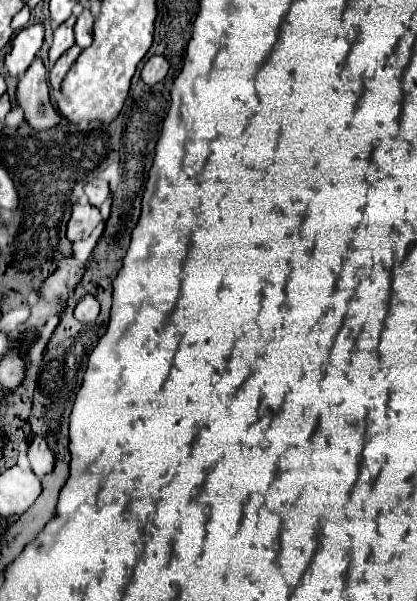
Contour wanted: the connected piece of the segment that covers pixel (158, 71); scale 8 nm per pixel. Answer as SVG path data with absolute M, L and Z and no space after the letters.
M151 56L141 70L141 78L145 84L153 86L167 76L167 70L169 70L169 64L167 64L165 56Z

